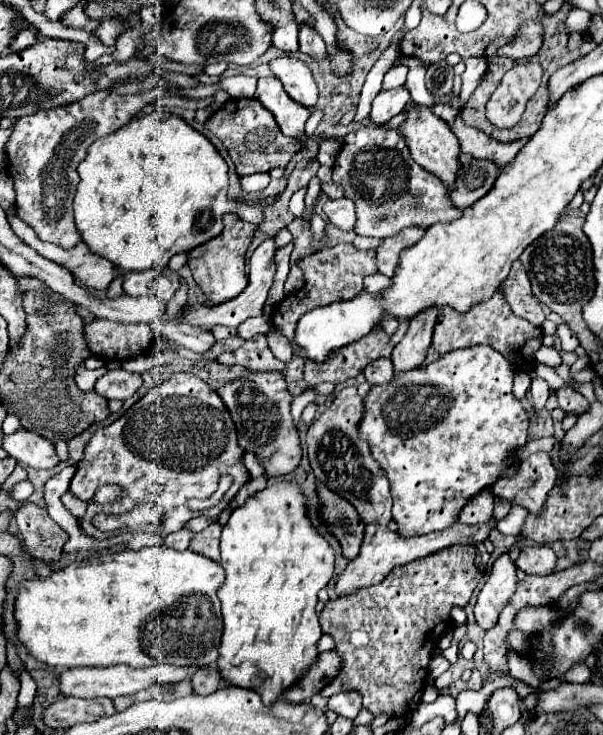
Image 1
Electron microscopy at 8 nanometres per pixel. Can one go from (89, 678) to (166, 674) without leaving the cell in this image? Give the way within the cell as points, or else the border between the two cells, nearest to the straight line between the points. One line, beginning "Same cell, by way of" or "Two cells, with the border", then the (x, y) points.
Same cell, by way of (128, 675)

